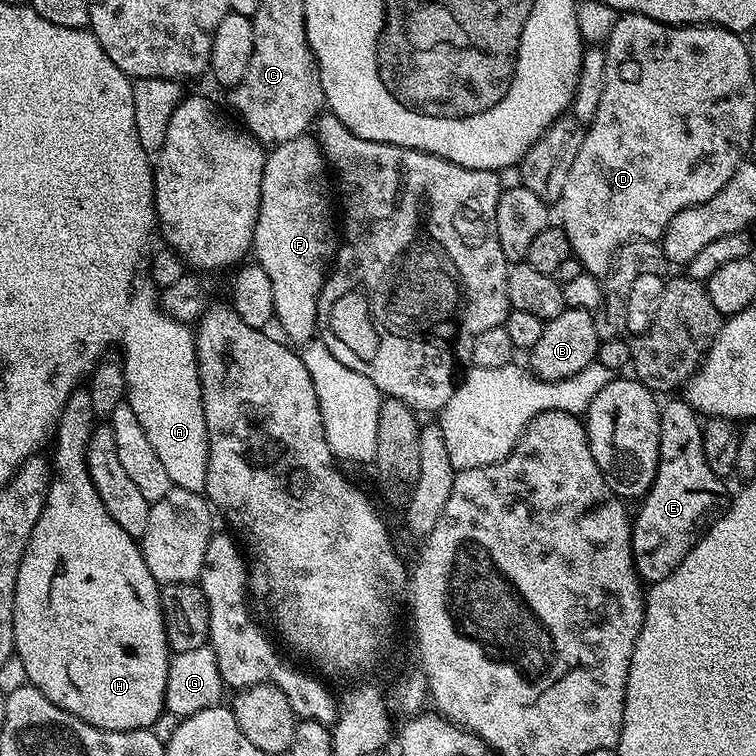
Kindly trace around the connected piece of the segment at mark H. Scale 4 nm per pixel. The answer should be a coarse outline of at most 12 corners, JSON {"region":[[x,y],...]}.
{"region":[[74,388],[14,590],[14,656],[107,732],[165,712],[161,585],[88,473]]}

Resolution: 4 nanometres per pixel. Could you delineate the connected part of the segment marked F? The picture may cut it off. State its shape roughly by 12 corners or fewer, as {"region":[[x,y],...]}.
{"region":[[315,135],[264,157],[254,260],[293,345],[338,247]]}

